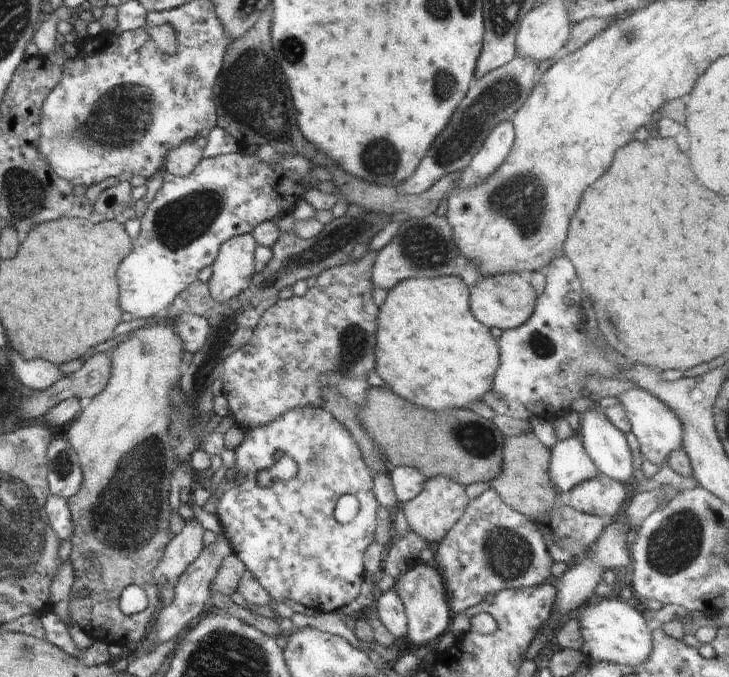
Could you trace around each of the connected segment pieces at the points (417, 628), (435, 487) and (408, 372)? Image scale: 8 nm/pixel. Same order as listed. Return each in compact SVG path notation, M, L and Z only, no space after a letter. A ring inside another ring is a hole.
M419 562L406 574L403 574L394 584L392 591L396 592L405 606L408 630L407 636L414 644L436 644L443 634L449 631L453 613L447 600L445 582L434 564Z
M440 475L427 479L422 492L403 505L410 529L430 542L432 547L435 547L447 535L450 528L462 518L468 503L469 498L466 495L465 487L450 477Z
M443 276L430 278L409 278L399 282L393 289L387 292L387 298L384 303L379 306L379 315L377 318L376 338L374 345L375 368L374 370L380 375L380 378L386 382L386 386L390 387L398 396L406 399L408 402L418 405L419 407L433 410L445 411L456 407L468 407L471 402L481 400L481 398L492 388L492 379L499 367L501 354L499 353L499 344L494 339L490 329L478 322L472 316L469 307L469 287L464 283L460 276Z

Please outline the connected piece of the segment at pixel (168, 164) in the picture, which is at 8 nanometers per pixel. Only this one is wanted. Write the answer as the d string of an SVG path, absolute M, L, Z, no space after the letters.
M184 141L170 149L164 162L164 171L179 176L188 176L203 158L203 150L196 141Z

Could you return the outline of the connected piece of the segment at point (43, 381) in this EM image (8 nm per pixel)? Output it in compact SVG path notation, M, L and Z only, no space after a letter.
M7 352L12 374L19 383L30 390L41 391L54 384L62 375L53 362L42 359L22 358L18 352Z

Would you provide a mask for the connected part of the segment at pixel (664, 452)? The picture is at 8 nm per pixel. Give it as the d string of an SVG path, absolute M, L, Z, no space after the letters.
M638 386L624 391L617 399L629 420L631 431L640 444L644 459L662 468L664 463L669 462L670 453L683 446L684 431L681 420L678 420L675 412L668 408L666 403Z

